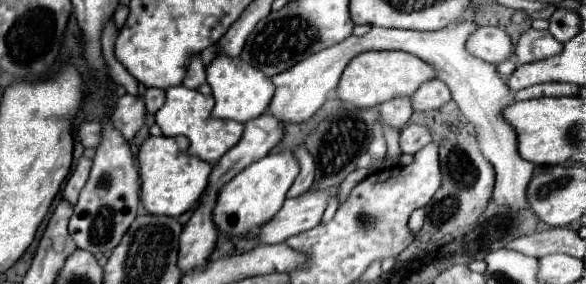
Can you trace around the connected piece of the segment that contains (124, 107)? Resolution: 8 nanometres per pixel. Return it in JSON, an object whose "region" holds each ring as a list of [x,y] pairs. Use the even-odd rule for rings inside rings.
{"region":[[[123,95],[117,99],[117,107],[111,115],[115,127],[123,133],[127,141],[133,139],[133,135],[141,129],[145,119],[145,105],[143,99],[137,99],[133,95]]]}

